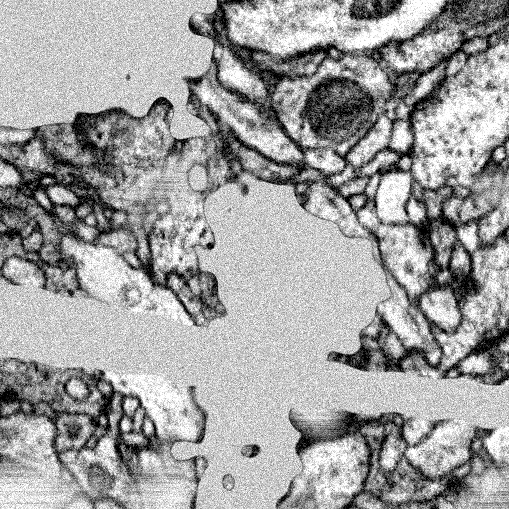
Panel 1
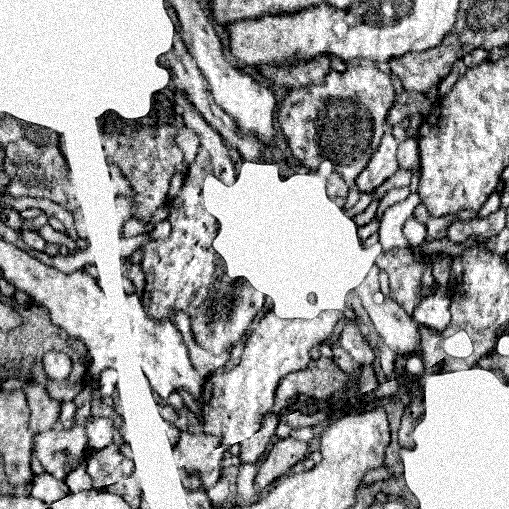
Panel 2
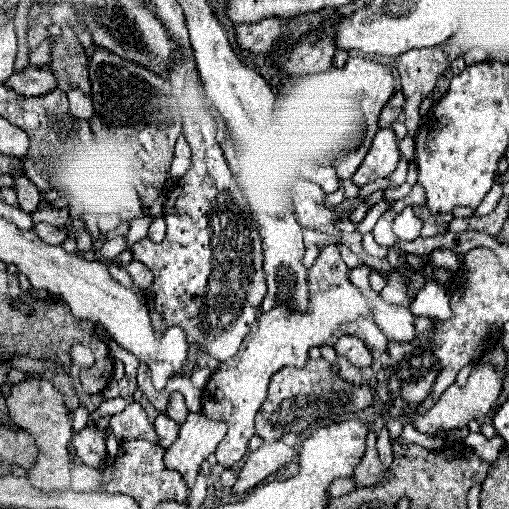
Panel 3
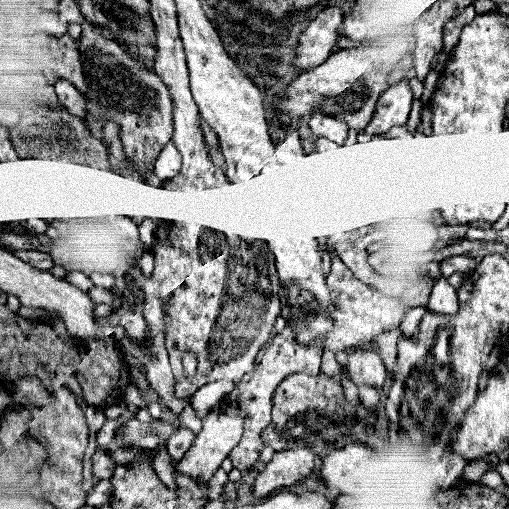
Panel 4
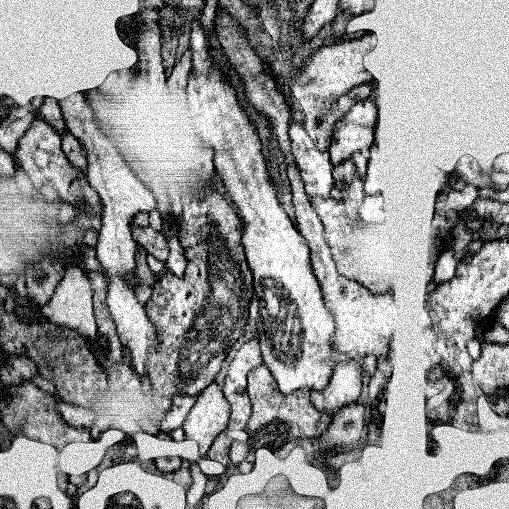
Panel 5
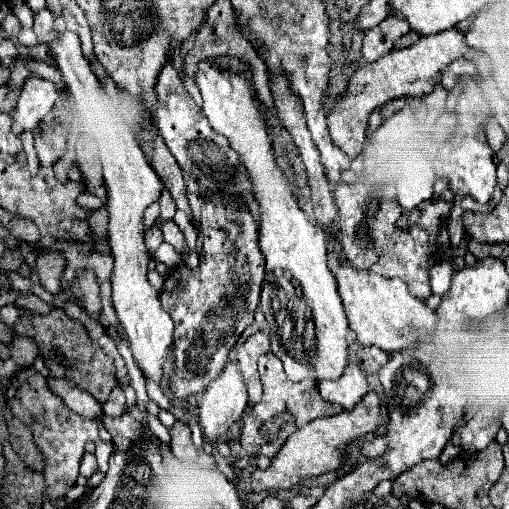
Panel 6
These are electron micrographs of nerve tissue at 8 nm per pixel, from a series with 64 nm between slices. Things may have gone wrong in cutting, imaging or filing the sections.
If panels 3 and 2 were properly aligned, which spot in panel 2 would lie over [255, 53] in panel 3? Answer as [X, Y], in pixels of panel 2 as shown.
[255, 55]

